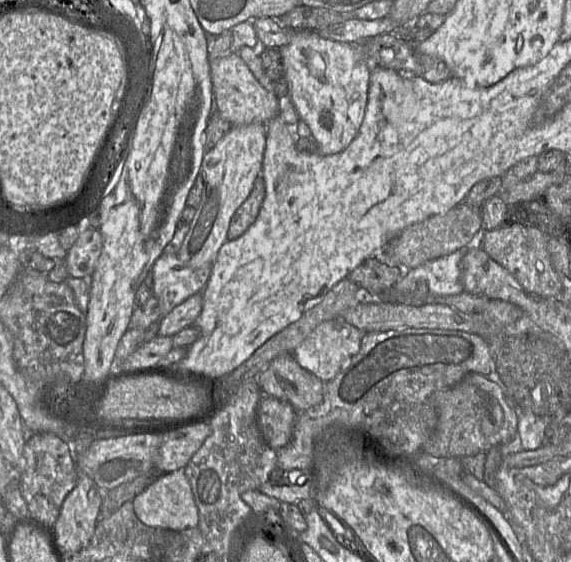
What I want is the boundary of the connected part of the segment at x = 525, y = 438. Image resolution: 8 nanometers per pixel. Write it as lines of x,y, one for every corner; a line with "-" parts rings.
523,412
518,422
518,434
506,448
506,456
518,451
530,451
545,444
548,421
532,412

